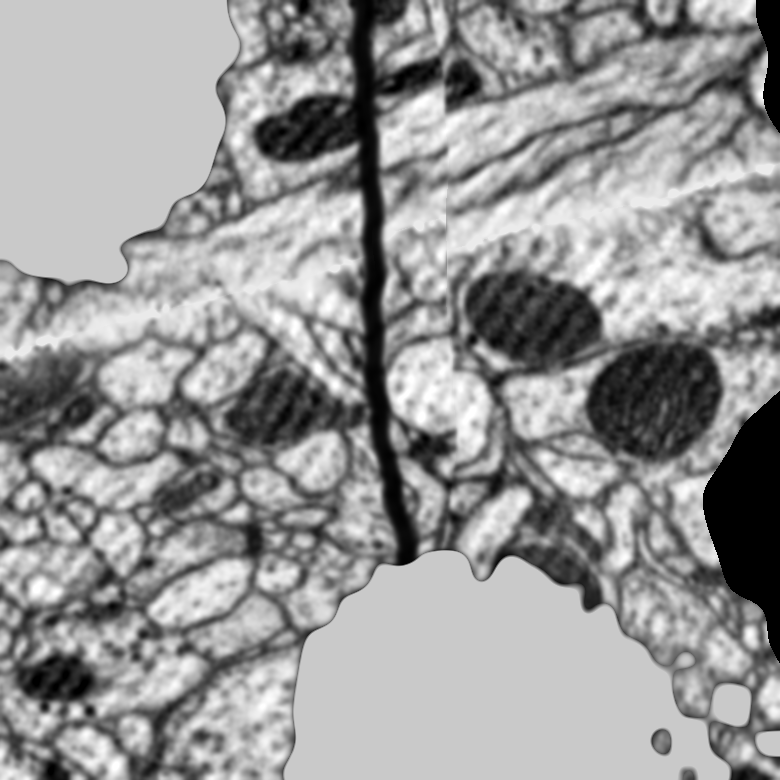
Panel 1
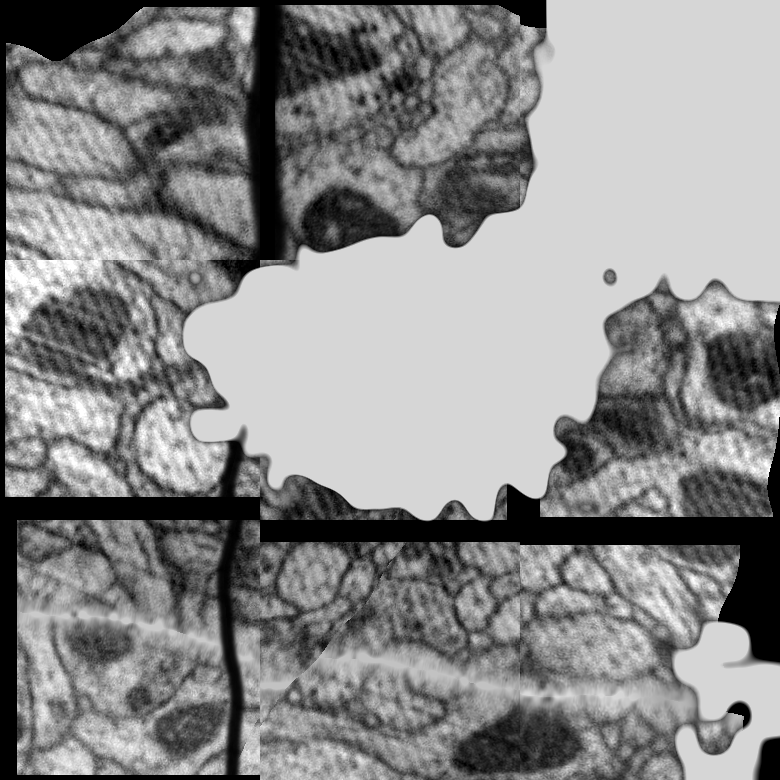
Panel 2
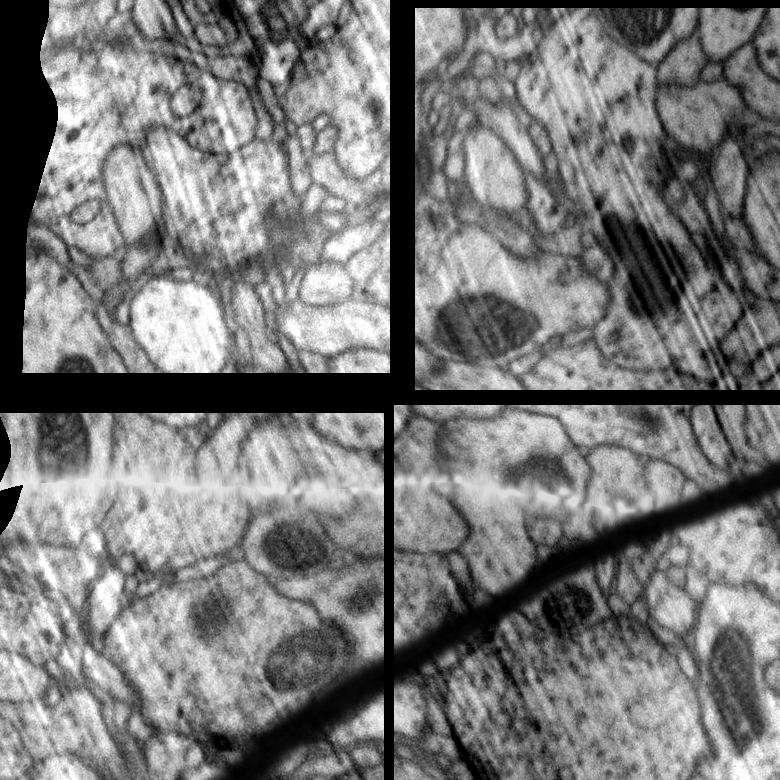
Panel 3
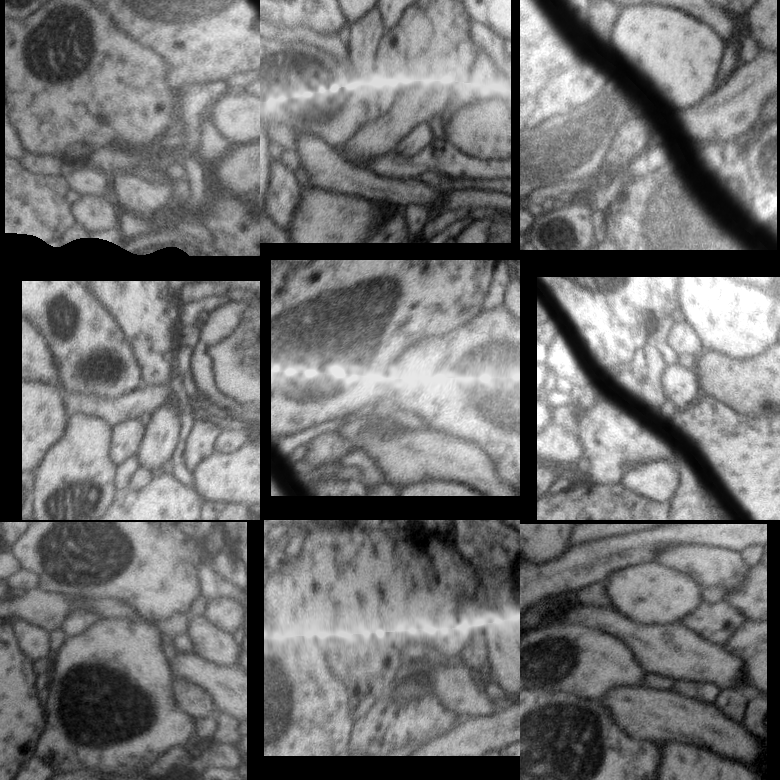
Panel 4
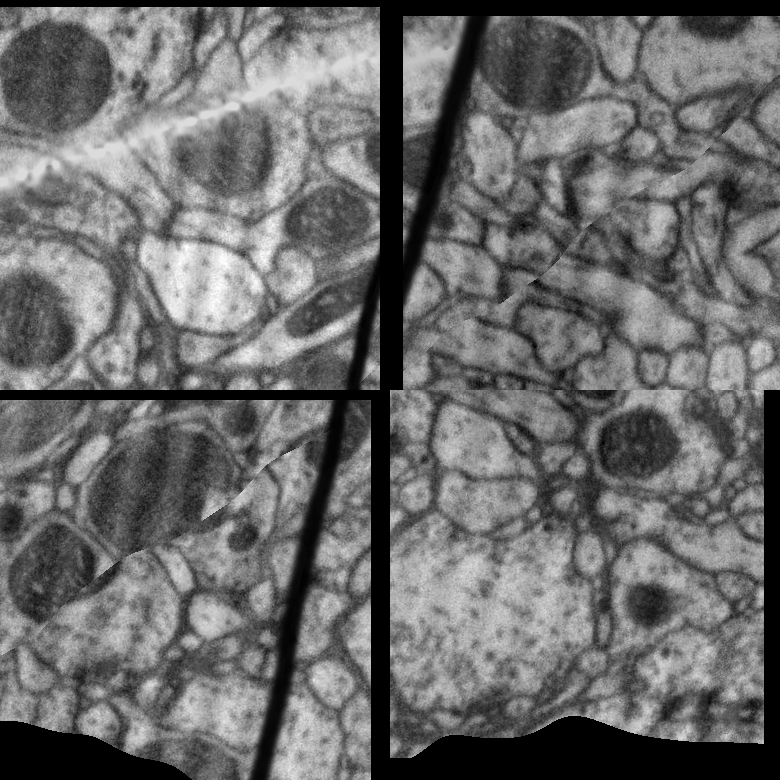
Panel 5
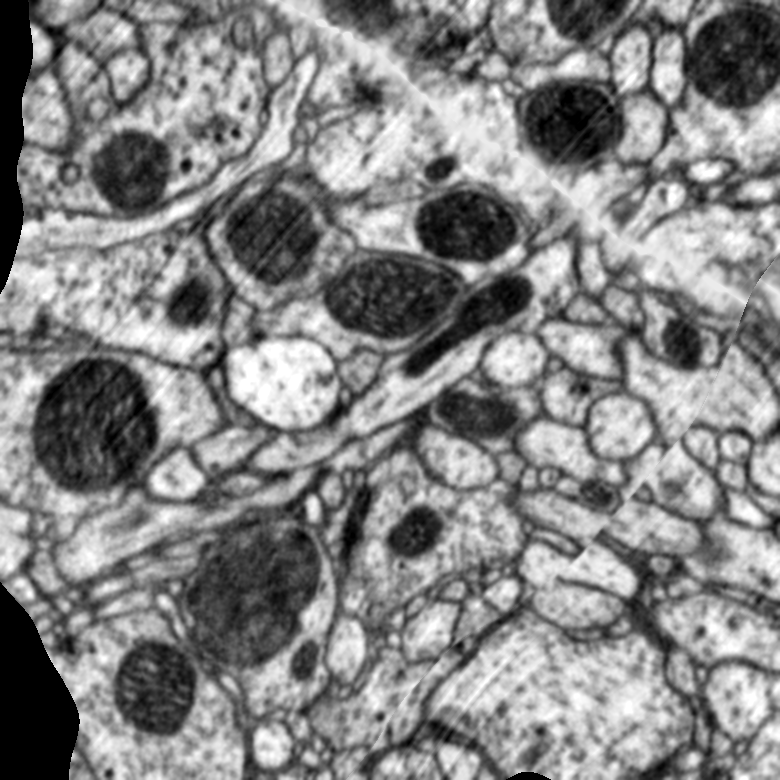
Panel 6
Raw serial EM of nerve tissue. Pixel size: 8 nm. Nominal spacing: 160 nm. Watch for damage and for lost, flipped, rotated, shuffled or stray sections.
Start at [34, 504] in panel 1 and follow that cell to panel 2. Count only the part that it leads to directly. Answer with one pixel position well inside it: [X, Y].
[583, 573]

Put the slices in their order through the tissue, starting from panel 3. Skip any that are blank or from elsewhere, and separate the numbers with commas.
3, 4, 5, 6, 1, 2

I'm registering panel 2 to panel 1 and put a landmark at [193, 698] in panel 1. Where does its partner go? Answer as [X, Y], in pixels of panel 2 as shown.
[426, 770]

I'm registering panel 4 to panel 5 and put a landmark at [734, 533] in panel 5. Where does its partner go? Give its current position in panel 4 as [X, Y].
[194, 649]

